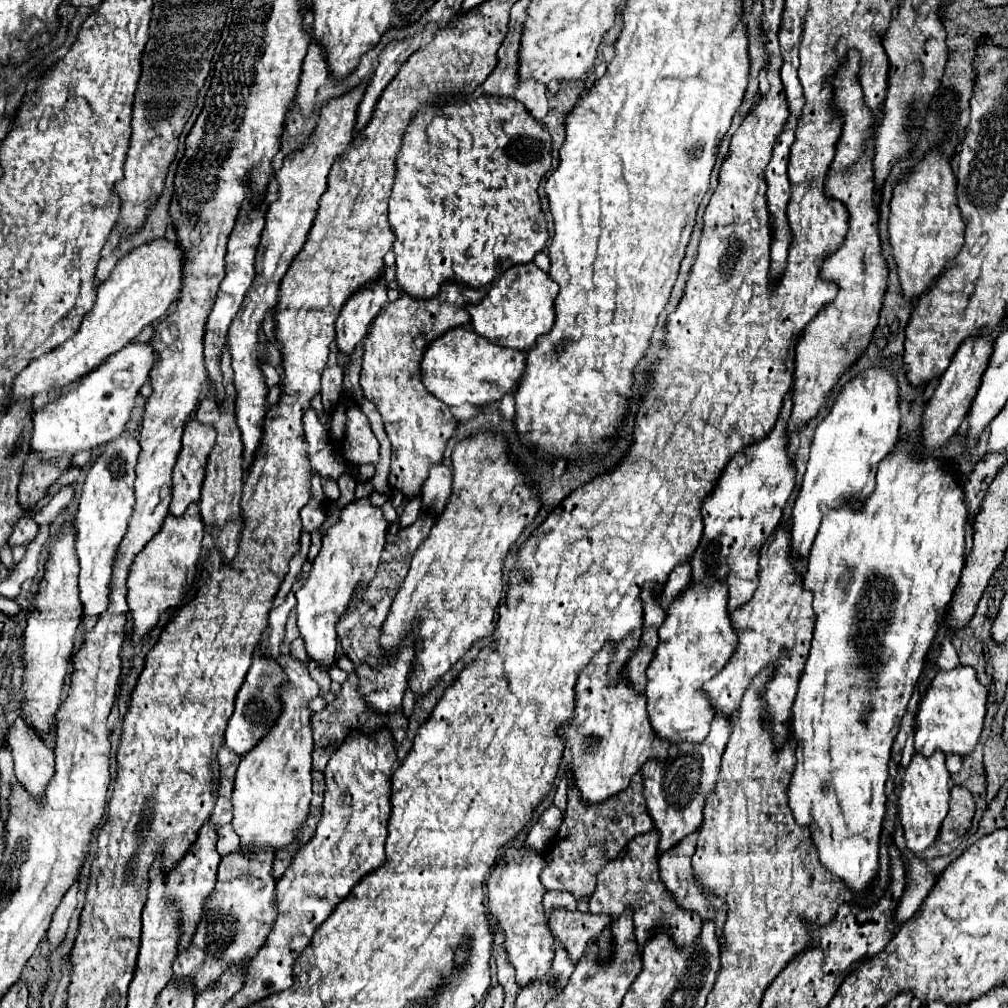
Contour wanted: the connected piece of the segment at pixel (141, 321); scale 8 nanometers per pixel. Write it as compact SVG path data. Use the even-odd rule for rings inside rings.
M156 239L122 257L110 277L96 289L96 301L90 313L84 315L78 331L58 349L34 359L14 379L14 397L36 397L52 387L66 387L80 381L96 365L126 347L146 325L164 317L166 309L176 301L182 279L182 251L174 241Z

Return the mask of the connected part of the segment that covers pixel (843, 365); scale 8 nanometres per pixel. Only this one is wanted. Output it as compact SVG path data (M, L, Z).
M850 51L846 63L838 69L838 75L834 77L834 101L836 107L844 113L844 127L842 127L842 137L838 141L836 147L836 157L834 163L830 167L828 179L826 179L826 195L834 197L838 201L842 201L850 213L850 229L846 235L844 245L826 259L826 263L822 265L822 277L836 277L836 283L840 287L838 297L834 299L834 303L830 303L826 309L822 309L816 319L812 319L798 343L796 343L796 371L794 371L794 387L792 387L792 395L794 395L794 405L792 405L792 415L788 421L788 437L792 437L794 433L800 433L818 413L820 409L828 403L828 397L834 389L834 385L838 383L838 379L850 371L850 367L858 361L858 357L866 351L866 347L870 345L872 333L878 325L878 313L882 309L882 299L884 299L884 291L886 291L886 277L888 277L888 267L886 261L880 253L880 237L878 237L878 207L874 203L874 171L872 171L872 147L874 143L870 141L870 145L864 145L866 139L870 139L872 133L872 113L868 111L868 107L864 105L862 99L862 87L858 85L858 51Z

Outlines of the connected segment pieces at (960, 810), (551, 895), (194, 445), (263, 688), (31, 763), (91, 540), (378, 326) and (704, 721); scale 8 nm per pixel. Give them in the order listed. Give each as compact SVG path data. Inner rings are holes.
M952 787L950 791L950 811L942 823L940 839L950 843L962 837L970 829L970 821L974 817L974 799L966 787Z
M547 891L543 896L543 906L545 912L549 915L551 910L557 908L573 911L577 908L577 902L568 891Z
M196 419L188 421L182 437L182 451L172 471L172 503L170 515L182 517L190 503L198 501L202 479L206 477L206 459L214 449L216 431L200 425Z
M260 651L254 653L252 665L248 669L248 675L236 695L236 709L234 715L228 721L226 727L226 747L230 747L230 751L234 751L236 755L246 755L246 751L250 751L252 747L256 747L264 735L268 735L270 727L274 727L278 713L282 713L282 689L288 683L286 673L282 673L280 665L276 659L264 657Z
M16 719L10 727L8 743L12 745L18 781L34 801L40 801L42 795L46 795L46 783L54 777L54 751L46 747L22 719Z
M124 433L118 439L106 443L104 451L92 463L86 483L82 489L78 515L76 515L76 553L80 559L80 601L84 605L82 613L82 629L90 631L98 621L100 611L108 607L110 583L112 583L112 567L116 559L116 551L128 531L130 515L134 513L134 467L140 453L140 445L134 435Z
M444 283L440 295L430 301L414 301L406 293L372 323L370 335L364 343L360 385L366 399L370 399L382 419L386 433L392 441L392 465L388 487L400 491L408 501L422 495L422 485L428 477L428 467L442 463L448 439L458 427L458 419L450 407L430 395L422 383L420 361L426 347L442 333L470 323L470 313L464 309L464 287L458 283ZM384 333L384 335L380 335Z
M716 583L712 587L690 587L686 593L682 593L680 599L676 599L670 605L670 611L666 613L666 621L660 627L660 641L654 651L654 659L650 661L646 669L648 685L646 685L646 699L648 699L648 717L650 725L658 739L674 743L702 743L710 731L710 723L714 719L714 713L708 705L708 701L702 695L702 685L710 681L722 667L728 663L732 653L736 651L738 637L732 629L728 611L728 587L724 583Z

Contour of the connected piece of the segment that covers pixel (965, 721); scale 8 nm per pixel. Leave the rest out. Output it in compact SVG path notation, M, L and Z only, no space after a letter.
M958 665L950 671L938 671L918 703L916 727L914 727L914 749L924 757L930 757L936 749L944 753L966 755L974 749L986 713L986 689L976 679L972 667Z

